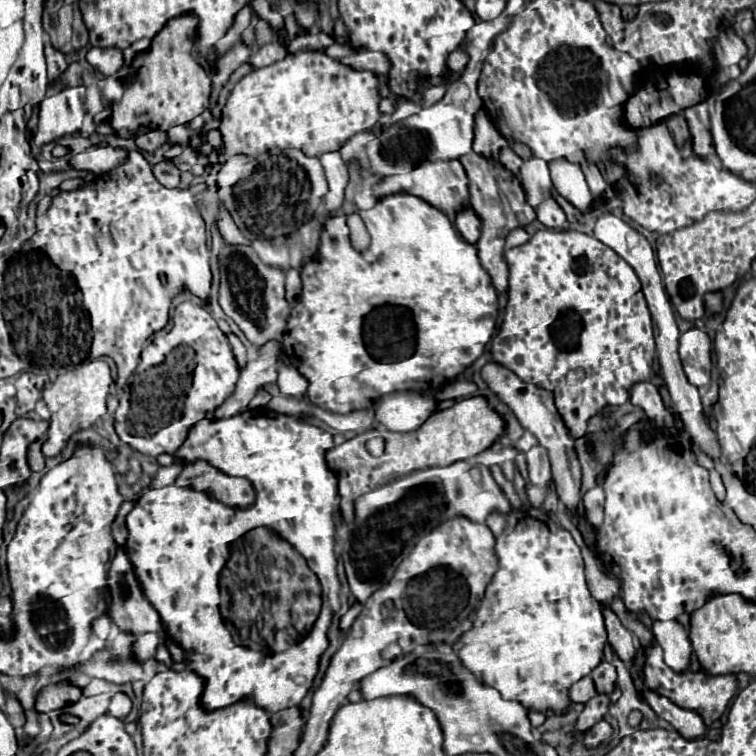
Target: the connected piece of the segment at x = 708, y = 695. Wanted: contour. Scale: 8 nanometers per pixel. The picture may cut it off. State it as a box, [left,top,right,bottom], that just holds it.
[644,644,736,726]

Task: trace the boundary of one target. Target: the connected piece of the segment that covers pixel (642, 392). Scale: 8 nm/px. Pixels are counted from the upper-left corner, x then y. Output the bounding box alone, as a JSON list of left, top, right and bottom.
[630,381,674,428]

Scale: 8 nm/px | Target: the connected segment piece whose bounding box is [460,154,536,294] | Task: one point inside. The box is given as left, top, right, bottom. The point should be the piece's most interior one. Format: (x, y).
(497, 196)

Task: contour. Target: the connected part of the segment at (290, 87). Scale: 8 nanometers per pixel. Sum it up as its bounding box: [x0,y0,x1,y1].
[222,50,380,156]

